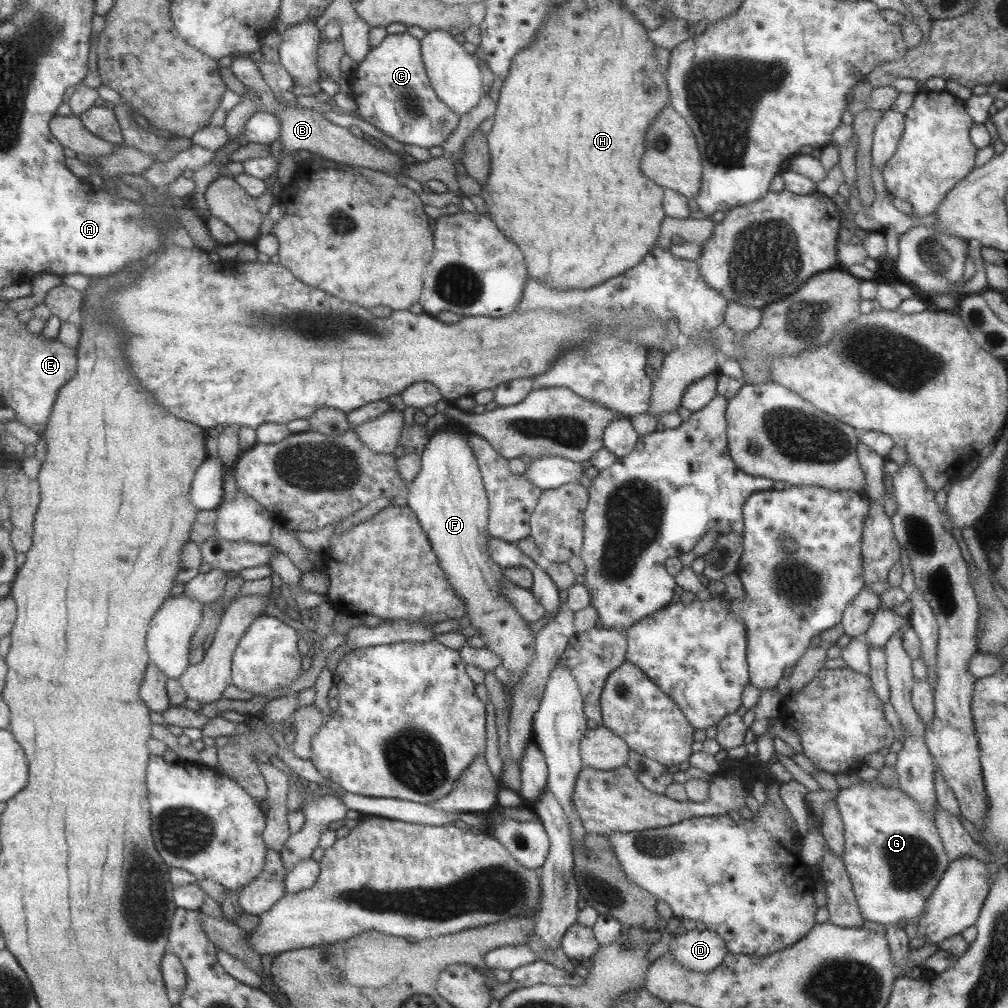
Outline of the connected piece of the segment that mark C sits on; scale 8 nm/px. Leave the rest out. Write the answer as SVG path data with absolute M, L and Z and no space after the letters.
M405 33L386 34L381 42L369 49L365 58L348 73L350 96L357 105L360 118L383 134L403 145L415 145L424 149L443 145L455 131L459 116L453 114L431 89L419 52L419 41Z

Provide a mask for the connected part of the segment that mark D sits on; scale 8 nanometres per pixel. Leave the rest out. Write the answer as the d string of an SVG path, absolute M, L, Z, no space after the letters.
M686 930L682 935L674 935L669 942L668 952L682 967L690 971L709 972L715 968L728 953L724 940L713 930Z

